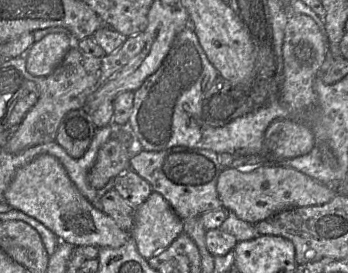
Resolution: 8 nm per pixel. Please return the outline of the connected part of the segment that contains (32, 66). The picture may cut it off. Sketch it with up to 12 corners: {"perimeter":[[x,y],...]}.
{"perimeter":[[69,33],[35,41],[27,71],[48,77],[74,46]]}

